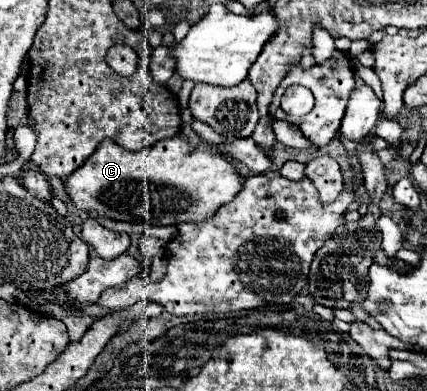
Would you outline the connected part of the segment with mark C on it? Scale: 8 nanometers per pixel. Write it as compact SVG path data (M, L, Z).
M177 135L141 151L127 151L115 141L105 139L95 149L95 153L75 173L71 173L67 181L63 181L63 185L77 209L87 209L89 213L93 211L115 221L143 225L177 225L179 221L199 221L203 217L211 217L211 213L215 213L219 205L225 205L225 201L231 201L231 197L239 193L239 189L243 187L243 179L217 149L191 149L187 141Z

